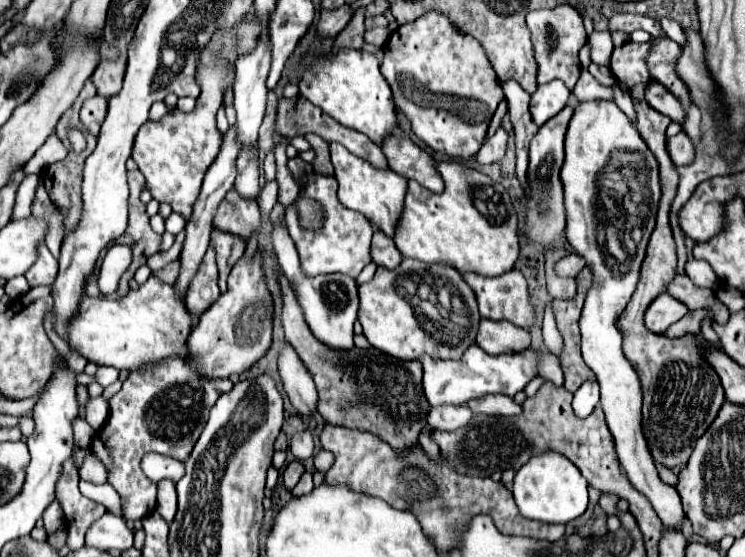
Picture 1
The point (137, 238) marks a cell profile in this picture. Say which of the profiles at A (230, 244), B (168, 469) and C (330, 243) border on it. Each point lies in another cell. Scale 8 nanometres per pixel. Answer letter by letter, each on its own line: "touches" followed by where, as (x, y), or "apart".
A: apart
B: apart
C: apart

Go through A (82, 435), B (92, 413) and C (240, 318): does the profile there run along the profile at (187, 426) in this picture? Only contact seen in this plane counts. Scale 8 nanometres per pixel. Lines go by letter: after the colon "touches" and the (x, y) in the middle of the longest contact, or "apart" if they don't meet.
A: touches (92, 440)
B: touches (106, 419)
C: touches (201, 376)

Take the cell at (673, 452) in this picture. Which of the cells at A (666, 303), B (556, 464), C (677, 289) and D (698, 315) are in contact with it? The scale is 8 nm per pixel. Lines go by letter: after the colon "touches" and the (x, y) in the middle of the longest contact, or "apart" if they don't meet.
A: touches (645, 310)
B: apart
C: touches (669, 281)
D: touches (670, 337)

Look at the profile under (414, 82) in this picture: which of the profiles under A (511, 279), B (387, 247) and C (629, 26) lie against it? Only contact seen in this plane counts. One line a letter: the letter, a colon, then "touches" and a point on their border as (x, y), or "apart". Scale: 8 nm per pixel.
A: apart
B: apart
C: apart

